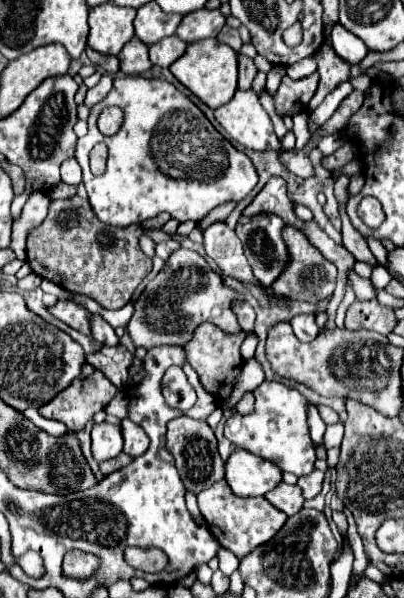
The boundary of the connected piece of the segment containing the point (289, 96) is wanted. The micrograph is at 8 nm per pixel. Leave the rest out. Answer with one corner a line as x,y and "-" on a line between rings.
317,73
305,77
305,79
299,79
299,81
293,81
289,79
287,75
281,79
281,85
277,89
277,93
271,95
273,103
275,103
275,109
279,113
279,117
285,115
291,115
295,113
295,107
301,105
301,107
307,107
315,89
317,89

